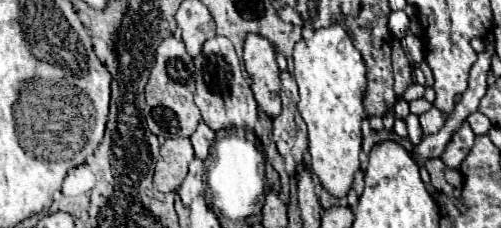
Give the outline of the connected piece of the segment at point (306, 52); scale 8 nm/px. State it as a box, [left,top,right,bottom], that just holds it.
[294,24,366,198]

